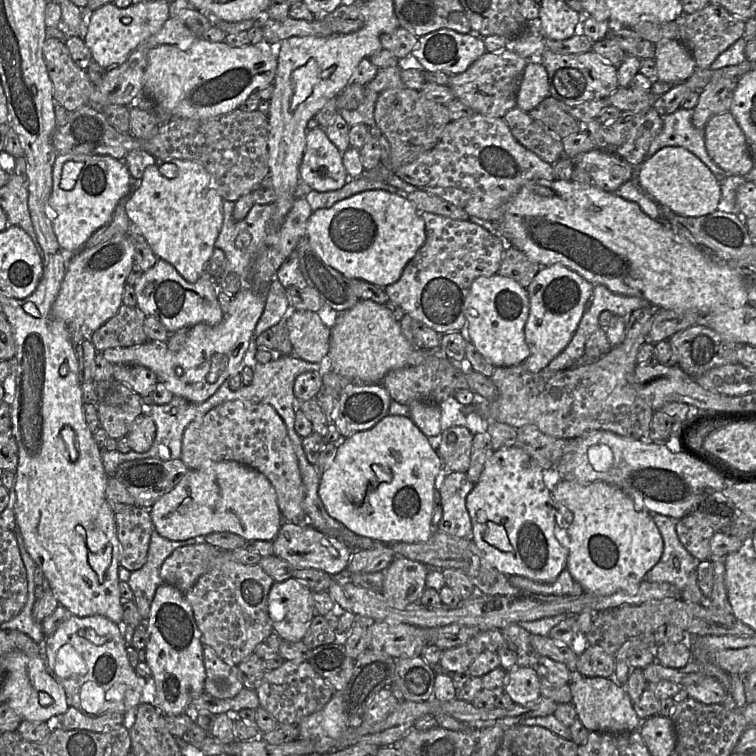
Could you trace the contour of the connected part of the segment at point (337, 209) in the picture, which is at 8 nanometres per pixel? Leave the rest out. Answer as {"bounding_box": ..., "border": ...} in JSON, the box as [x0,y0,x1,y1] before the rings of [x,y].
{"bounding_box":[305,190,426,288],"border":[[[367,190],[341,200],[330,208],[312,212],[305,234],[311,246],[332,268],[348,279],[357,279],[385,288],[399,280],[410,260],[426,240],[425,223],[406,196],[384,190]]]}

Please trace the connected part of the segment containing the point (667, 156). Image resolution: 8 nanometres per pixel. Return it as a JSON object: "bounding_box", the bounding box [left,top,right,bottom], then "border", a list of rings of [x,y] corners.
{"bounding_box":[636,146,721,217],"border":[[[667,146],[647,157],[636,168],[636,184],[660,207],[685,217],[716,211],[721,201],[719,178],[697,156],[682,147]]]}

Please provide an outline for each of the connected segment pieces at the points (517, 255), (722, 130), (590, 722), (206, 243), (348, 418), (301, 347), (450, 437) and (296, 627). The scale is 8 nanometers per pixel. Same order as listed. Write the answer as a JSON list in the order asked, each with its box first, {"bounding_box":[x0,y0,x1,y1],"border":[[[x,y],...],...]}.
[{"bounding_box":[498,245,541,289],"border":[[[506,245],[498,274],[514,280],[526,289],[541,268],[519,250]]]},{"bounding_box":[703,112,754,176],"border":[[[731,112],[713,116],[703,136],[709,156],[726,173],[746,176],[754,167],[748,141]]]},{"bounding_box":[569,672,642,733],"border":[[[573,672],[569,685],[572,695],[571,704],[576,710],[577,719],[590,732],[619,733],[638,730],[642,720],[636,714],[625,688],[618,685],[615,680],[603,677],[585,677]]]},{"bounding_box":[125,158,224,283],"border":[[[174,158],[157,159],[157,162],[155,164],[150,165],[145,169],[140,180],[140,185],[132,193],[132,195],[125,204],[125,210],[134,228],[139,230],[141,234],[145,237],[149,246],[152,248],[158,259],[163,259],[170,263],[187,282],[195,283],[200,279],[200,277],[204,273],[205,265],[211,258],[214,249],[216,248],[215,242],[223,224],[223,201],[224,199],[219,193],[213,177],[201,164],[191,160],[182,160]]]},{"bounding_box":[332,383,392,437],"border":[[[351,383],[346,386],[332,413],[332,423],[342,437],[375,426],[389,415],[392,399],[380,383]]]},{"bounding_box":[286,310,331,364],"border":[[[292,310],[286,317],[292,355],[304,361],[325,364],[330,349],[331,328],[326,326],[318,313]]]},{"bounding_box":[431,426,473,474],"border":[[[453,426],[441,432],[431,445],[438,452],[443,466],[466,474],[470,466],[473,434],[465,426]]]},{"bounding_box":[268,578,316,641],"border":[[[295,578],[273,583],[268,595],[268,613],[274,632],[280,638],[302,641],[316,614],[312,594]]]}]

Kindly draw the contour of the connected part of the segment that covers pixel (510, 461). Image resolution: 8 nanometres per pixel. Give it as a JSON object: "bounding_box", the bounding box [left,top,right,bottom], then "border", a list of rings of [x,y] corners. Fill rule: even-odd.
{"bounding_box":[466,446,568,583],"border":[[[517,446],[493,451],[484,464],[477,483],[466,497],[471,525],[471,540],[484,558],[499,572],[521,576],[540,583],[551,583],[566,569],[568,549],[555,538],[554,499],[543,480],[543,469]]]}

